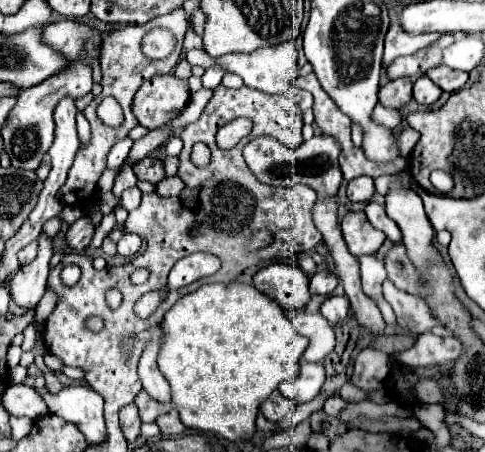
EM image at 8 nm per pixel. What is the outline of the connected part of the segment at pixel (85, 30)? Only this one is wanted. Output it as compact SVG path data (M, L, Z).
M61 20L45 26L41 40L57 50L65 60L75 60L83 56L83 44L87 40L99 42L99 36L85 24L79 24L75 20Z

